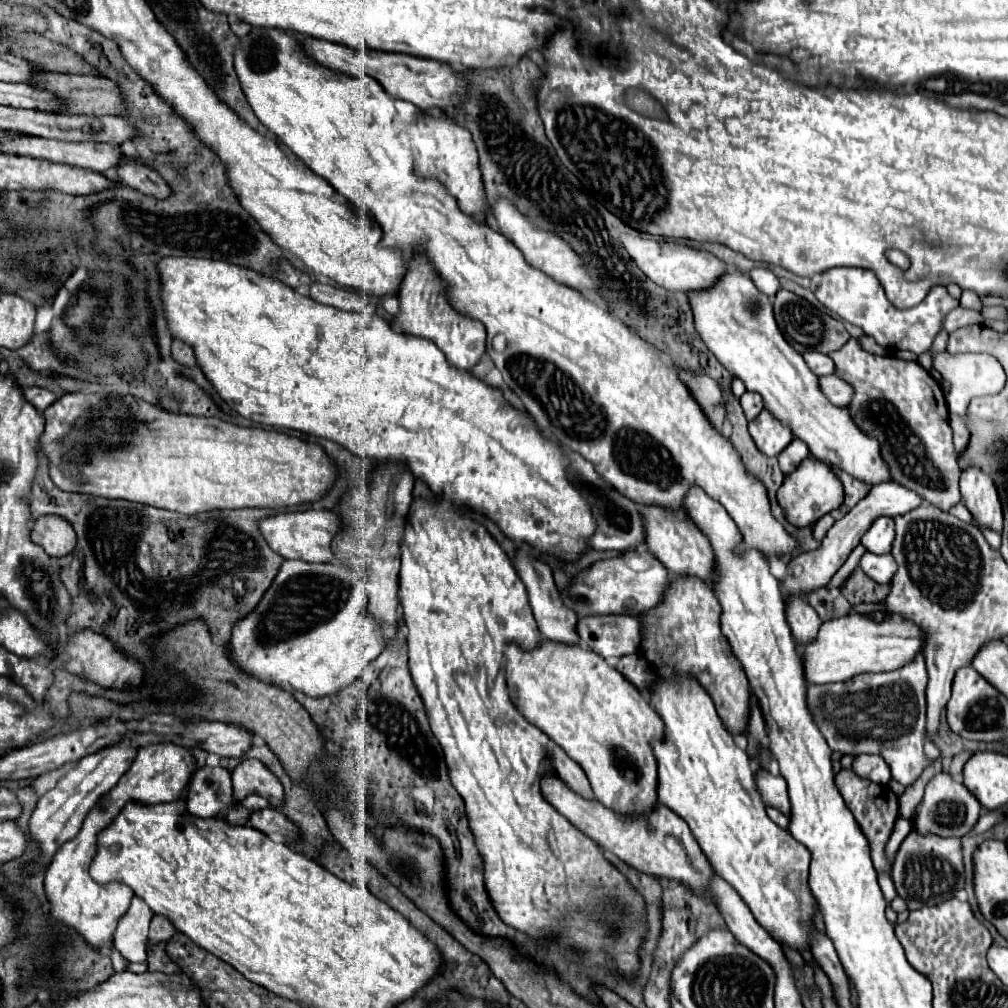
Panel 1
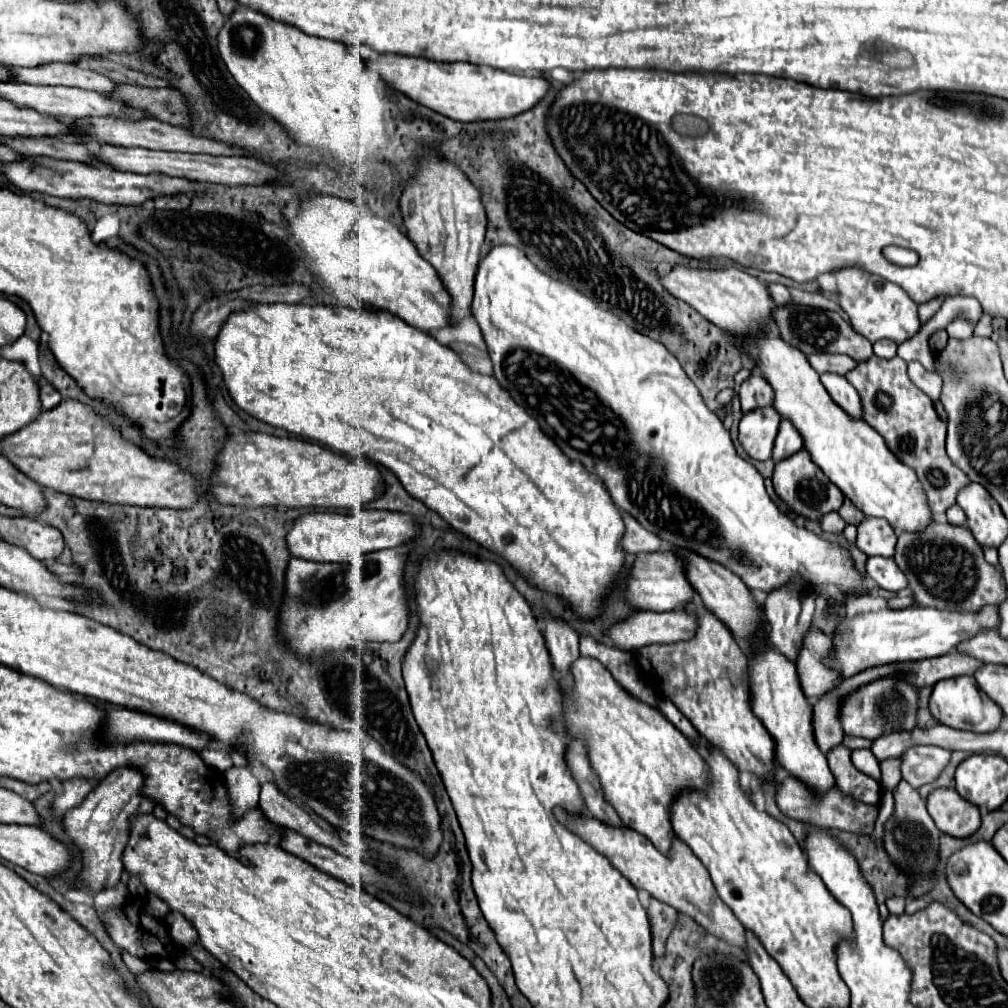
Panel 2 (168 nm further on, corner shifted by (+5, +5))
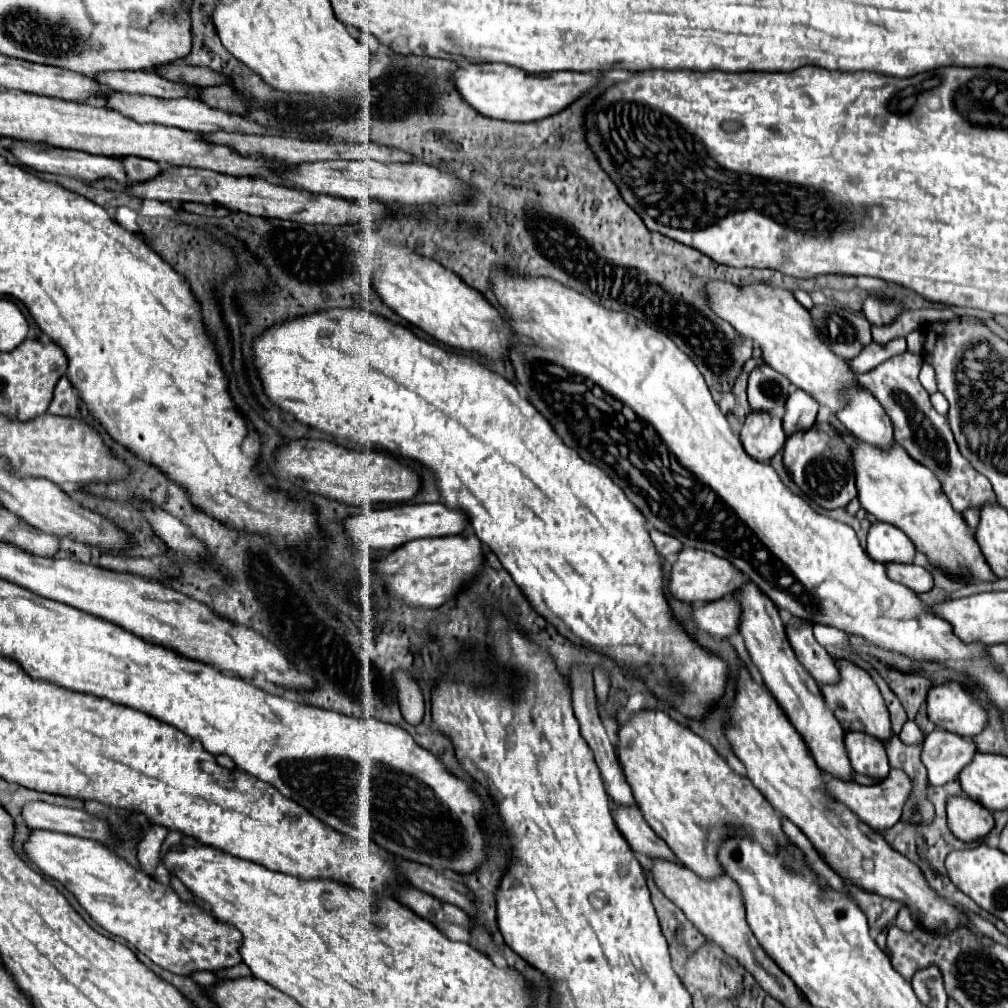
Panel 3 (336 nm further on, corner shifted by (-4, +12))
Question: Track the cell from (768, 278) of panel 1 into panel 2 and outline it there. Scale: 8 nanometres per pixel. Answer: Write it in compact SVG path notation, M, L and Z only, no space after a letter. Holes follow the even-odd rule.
M773 283L773 285L769 285L769 289L771 289L771 297L773 297L773 301L775 301L777 305L787 305L787 303L791 303L791 293L789 293L789 289L787 289L785 285Z

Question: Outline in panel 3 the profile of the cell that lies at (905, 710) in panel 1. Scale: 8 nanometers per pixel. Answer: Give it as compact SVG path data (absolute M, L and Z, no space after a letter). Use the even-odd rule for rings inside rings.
M936 728L925 736L922 748L922 764L928 770L928 780L934 786L956 780L960 770L972 762L976 746L972 738Z

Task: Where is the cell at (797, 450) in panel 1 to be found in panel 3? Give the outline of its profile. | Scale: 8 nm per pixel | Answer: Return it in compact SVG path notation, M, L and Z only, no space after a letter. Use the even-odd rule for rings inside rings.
M796 390L794 394L788 396L786 402L786 412L784 412L784 432L786 436L806 432L814 426L818 414L818 402L808 398L802 390Z

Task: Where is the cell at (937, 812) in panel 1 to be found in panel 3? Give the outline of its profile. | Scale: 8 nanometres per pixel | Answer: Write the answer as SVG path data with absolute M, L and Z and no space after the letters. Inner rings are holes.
M964 794L950 796L946 800L946 810L950 830L964 842L980 840L994 828L992 812Z

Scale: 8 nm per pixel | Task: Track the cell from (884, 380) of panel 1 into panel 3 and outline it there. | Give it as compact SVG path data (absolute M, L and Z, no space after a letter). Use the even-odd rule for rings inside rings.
M910 352L896 354L890 360L876 366L874 370L858 374L858 384L864 386L866 390L870 390L874 394L874 398L882 404L886 414L890 416L892 426L894 426L894 440L914 460L918 460L920 464L924 464L926 468L930 468L936 474L936 478L940 480L942 490L948 496L954 510L964 512L970 506L980 508L988 502L994 502L996 494L992 490L992 484L980 472L976 472L966 458L962 458L962 454L954 442L948 418L934 410L934 406L930 402L930 394L918 382L920 366L922 366L920 356L910 354Z

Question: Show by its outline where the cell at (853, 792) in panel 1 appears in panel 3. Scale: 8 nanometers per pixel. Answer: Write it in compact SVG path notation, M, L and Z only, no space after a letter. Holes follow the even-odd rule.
M846 732L844 744L850 764L856 772L874 780L884 780L888 776L890 766L882 742L866 732Z

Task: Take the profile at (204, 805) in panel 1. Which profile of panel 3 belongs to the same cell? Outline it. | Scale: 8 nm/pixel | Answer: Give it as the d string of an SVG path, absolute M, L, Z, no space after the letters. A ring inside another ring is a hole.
M152 826L148 834L144 836L144 840L138 844L138 862L140 862L142 872L146 872L148 876L154 876L166 834L168 834L168 828Z

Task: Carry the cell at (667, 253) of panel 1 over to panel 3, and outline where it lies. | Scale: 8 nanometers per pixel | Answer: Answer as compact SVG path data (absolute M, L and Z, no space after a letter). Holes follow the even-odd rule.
M710 280L706 282L702 294L708 302L708 308L718 318L732 324L732 328L740 336L750 338L754 346L762 350L762 360L768 366L784 374L794 386L798 386L818 402L816 422L827 421L839 432L844 431L844 426L836 418L836 406L840 406L840 398L836 398L836 382L840 382L840 378L852 378L852 382L856 382L856 376L848 370L848 366L844 366L844 360L840 356L832 354L832 350L828 350L828 346L824 346L816 338L808 310L796 302L792 292L764 282L736 286L722 280Z

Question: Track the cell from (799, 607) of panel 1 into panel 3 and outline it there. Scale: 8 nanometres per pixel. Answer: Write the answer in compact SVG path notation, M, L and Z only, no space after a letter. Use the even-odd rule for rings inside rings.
M834 658L834 664L838 668L840 680L836 684L820 684L822 696L828 704L828 708L834 712L836 718L840 718L838 722L842 724L842 728L848 730L860 730L866 734L872 734L874 738L878 738L880 742L884 742L884 738L888 738L888 734L892 734L890 730L890 716L886 710L886 704L878 692L878 686L874 684L874 680L870 678L870 674L860 668L858 664L850 662L850 660L842 660L842 658Z

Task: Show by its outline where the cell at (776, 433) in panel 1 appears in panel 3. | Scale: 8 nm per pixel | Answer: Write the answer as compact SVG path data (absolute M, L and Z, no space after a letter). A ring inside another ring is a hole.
M752 410L740 432L744 450L758 462L768 462L776 452L784 448L786 434L782 430L782 420L770 416L768 412Z

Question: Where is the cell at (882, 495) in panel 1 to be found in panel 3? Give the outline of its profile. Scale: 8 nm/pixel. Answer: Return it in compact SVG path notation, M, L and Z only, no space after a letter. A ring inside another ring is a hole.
M800 620L798 626L788 626L786 636L796 652L796 658L816 682L836 682L836 666L832 666L832 656L814 638L810 622Z

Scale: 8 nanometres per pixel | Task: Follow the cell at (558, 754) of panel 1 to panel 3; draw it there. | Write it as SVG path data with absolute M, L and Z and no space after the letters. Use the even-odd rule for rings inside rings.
M612 802L612 812L620 834L626 838L626 842L634 852L644 854L648 858L666 858L678 862L672 850L664 844L664 840L658 838L644 822L638 806L622 806Z

